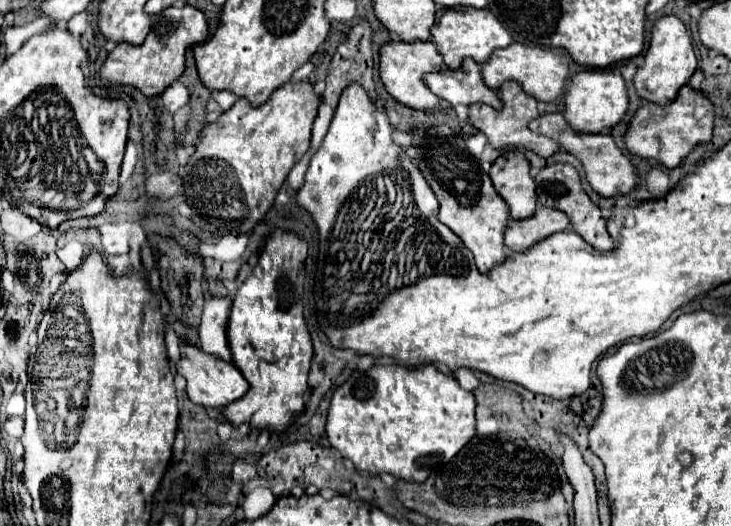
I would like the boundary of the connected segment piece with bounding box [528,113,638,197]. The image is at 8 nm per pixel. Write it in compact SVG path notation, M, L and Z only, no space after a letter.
M546 113L546 115L540 115L536 119L532 119L528 123L528 127L534 131L534 133L540 133L540 135L546 135L554 141L558 141L558 145L572 153L582 165L584 165L584 171L586 171L586 181L590 183L590 187L602 195L602 197L614 197L614 195L628 195L634 187L636 187L636 169L632 165L632 161L622 155L622 151L616 147L614 139L608 135L608 133L580 133L580 131L574 131L566 121L564 121L564 115L562 113Z

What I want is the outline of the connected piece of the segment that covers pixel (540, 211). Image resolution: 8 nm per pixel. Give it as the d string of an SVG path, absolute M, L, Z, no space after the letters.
M536 205L534 217L526 217L524 221L512 221L512 217L508 219L504 231L504 245L512 253L520 253L530 245L538 243L540 239L568 229L570 229L570 221L566 213L558 209L548 209L544 205Z

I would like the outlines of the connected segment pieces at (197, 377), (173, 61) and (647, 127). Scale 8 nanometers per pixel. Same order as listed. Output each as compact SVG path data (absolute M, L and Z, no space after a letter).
M190 343L180 345L180 359L176 363L176 371L186 379L188 399L202 407L222 409L228 403L244 397L248 391L248 381L232 363L226 363L224 359L214 357L210 353L204 353L202 349L198 349L196 345L190 345Z
M172 5L158 13L152 21L152 33L148 33L142 45L116 45L100 69L100 81L112 85L130 85L140 89L146 97L162 95L184 73L184 53L188 47L206 41L208 23L200 9L190 5Z
M684 85L676 99L660 107L656 103L642 105L634 117L628 123L628 129L624 133L624 145L626 149L642 159L656 159L660 165L672 169L678 167L680 161L698 145L712 139L712 123L714 119L714 107L712 103L696 89Z

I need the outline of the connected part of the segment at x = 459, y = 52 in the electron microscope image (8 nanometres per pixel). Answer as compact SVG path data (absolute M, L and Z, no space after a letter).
M446 9L436 25L432 25L432 43L444 59L448 69L458 69L462 59L470 57L476 63L484 63L490 59L494 49L508 47L512 37L500 25L500 21L488 9Z

